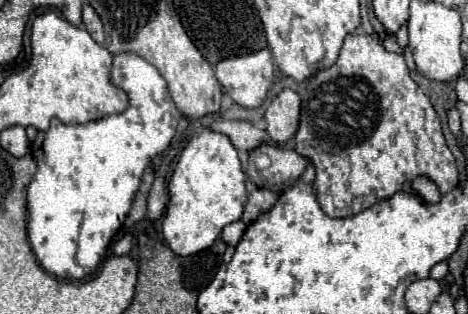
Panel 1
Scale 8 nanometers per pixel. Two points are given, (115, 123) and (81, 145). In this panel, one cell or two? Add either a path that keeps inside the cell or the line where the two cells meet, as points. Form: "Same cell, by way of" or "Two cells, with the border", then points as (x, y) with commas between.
Same cell, by way of (102, 145)

